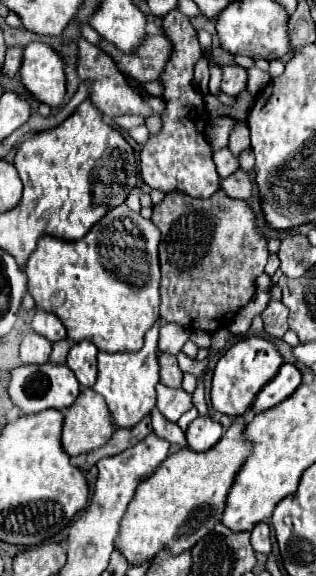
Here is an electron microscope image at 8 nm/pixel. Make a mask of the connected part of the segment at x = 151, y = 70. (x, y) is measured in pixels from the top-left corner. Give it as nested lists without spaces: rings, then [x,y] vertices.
[[[149,34],[143,46],[133,54],[125,54],[105,40],[101,42],[101,50],[115,60],[123,74],[133,76],[139,82],[153,82],[161,78],[163,68],[169,62],[169,54],[173,54],[173,42],[169,42],[165,34]]]

